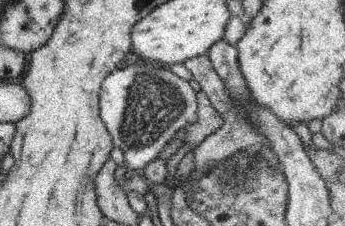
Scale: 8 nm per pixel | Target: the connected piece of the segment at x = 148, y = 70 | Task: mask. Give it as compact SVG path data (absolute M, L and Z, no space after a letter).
M138 61L134 65L129 65L125 69L115 69L103 82L100 88L99 94L99 112L100 119L103 121L104 127L107 129L107 132L110 134L112 143L114 147L118 147L125 156L125 165L127 166L127 171L136 171L141 172L145 167L151 162L154 161L161 153L161 150L165 145L174 137L175 133L181 130L185 125L189 127L192 126L197 120L197 97L195 91L192 89L189 82L180 79L177 75L174 75L169 67L163 67L161 64L155 62L145 62Z

